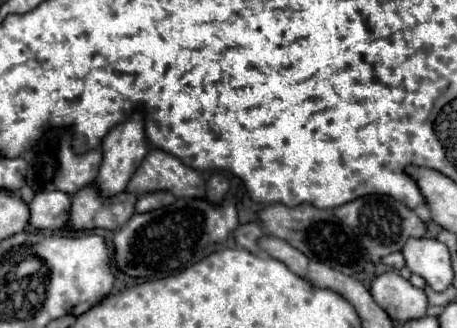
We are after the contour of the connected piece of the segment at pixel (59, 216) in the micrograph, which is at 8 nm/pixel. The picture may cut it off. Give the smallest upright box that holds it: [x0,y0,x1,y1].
[30,191,72,229]

